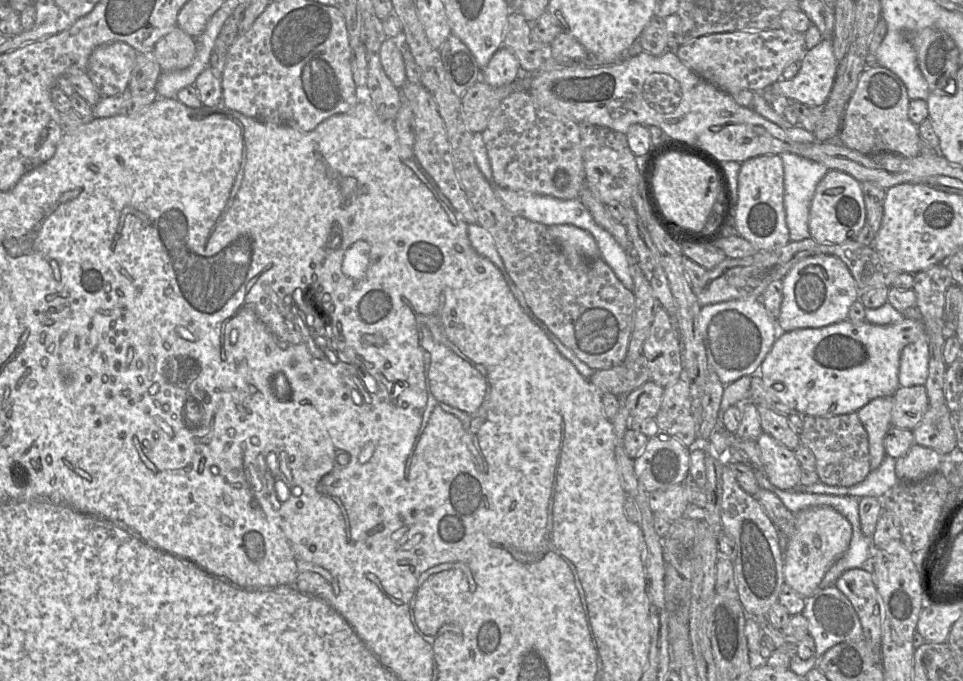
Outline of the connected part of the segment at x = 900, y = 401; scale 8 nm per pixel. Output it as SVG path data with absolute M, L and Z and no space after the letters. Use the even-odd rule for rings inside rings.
M923 385L899 387L893 395L891 424L913 431L929 407L927 391Z

